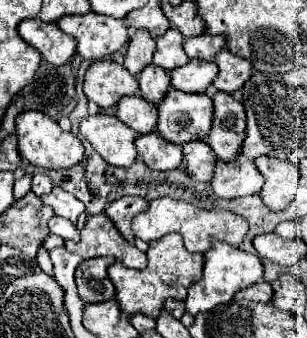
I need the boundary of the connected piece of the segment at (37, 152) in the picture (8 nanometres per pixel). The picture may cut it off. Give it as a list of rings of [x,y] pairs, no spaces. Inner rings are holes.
[[[36,110],[20,112],[16,116],[16,136],[18,136],[18,150],[20,150],[22,160],[26,160],[34,166],[52,168],[52,170],[70,168],[70,166],[78,164],[84,156],[84,146],[72,132],[64,132],[56,120],[48,118],[42,112],[36,112]]]

